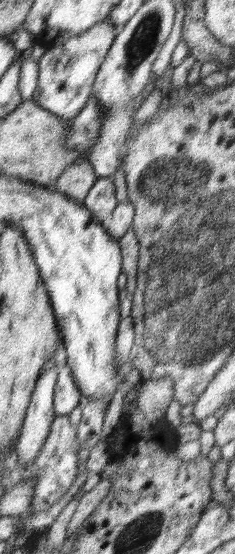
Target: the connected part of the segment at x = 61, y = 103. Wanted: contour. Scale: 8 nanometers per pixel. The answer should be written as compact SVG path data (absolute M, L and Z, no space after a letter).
M107 19L70 37L65 43L48 48L39 61L37 88L31 101L65 121L77 117L91 100L93 83L115 36L113 22Z

